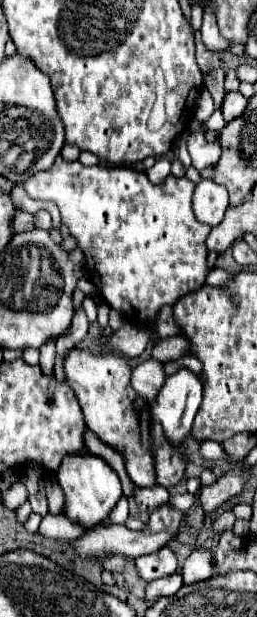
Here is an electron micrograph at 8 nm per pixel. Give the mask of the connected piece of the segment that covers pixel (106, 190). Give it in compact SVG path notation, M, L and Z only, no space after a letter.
M61 156L55 158L55 164L45 170L45 172L37 172L33 174L33 178L29 178L25 182L25 188L29 192L31 198L35 200L45 200L45 202L53 202L59 206L61 210L61 222L69 228L69 232L75 236L77 244L79 244L79 250L85 254L85 262L87 262L87 268L93 276L93 284L101 290L101 288L111 288L111 296L103 296L103 300L115 308L117 312L121 312L125 318L133 318L133 320L139 320L139 322L155 322L161 308L165 304L173 304L177 302L177 298L183 298L185 294L201 288L205 284L205 278L209 274L209 266L207 266L207 246L205 246L205 238L209 236L211 232L211 226L205 226L201 222L197 222L195 214L193 214L193 208L191 208L191 196L193 196L193 190L195 190L195 184L187 178L175 178L175 176L167 176L165 182L161 184L151 184L147 180L147 176L143 172L137 172L137 170L131 170L131 168L123 168L123 166L91 166L91 168L85 168L81 162L67 162L63 160Z

